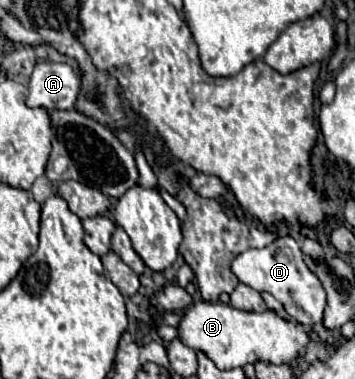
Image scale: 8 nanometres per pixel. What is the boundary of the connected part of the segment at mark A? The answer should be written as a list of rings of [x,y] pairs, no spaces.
[[[39,61],[29,81],[29,107],[73,109],[79,95],[79,77],[67,63]]]

